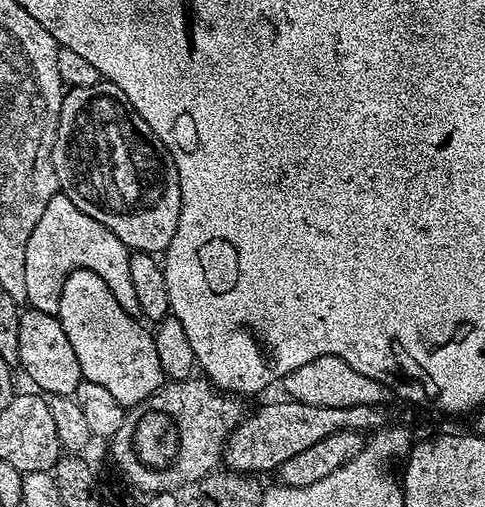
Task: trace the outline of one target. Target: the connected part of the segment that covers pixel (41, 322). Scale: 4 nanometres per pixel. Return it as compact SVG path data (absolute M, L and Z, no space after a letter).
M26 308L22 312L21 318L19 319L17 360L19 362L19 369L22 369L38 385L36 388L45 395L54 393L55 395L72 397L76 394L79 383L83 379L81 376L81 368L79 367L79 359L75 359L75 351L71 348L71 343L67 340L65 332L63 332L61 322L52 313L35 311L31 308Z

